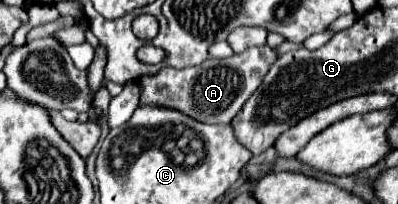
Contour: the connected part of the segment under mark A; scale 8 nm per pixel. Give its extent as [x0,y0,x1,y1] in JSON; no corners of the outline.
[140,47,276,123]

